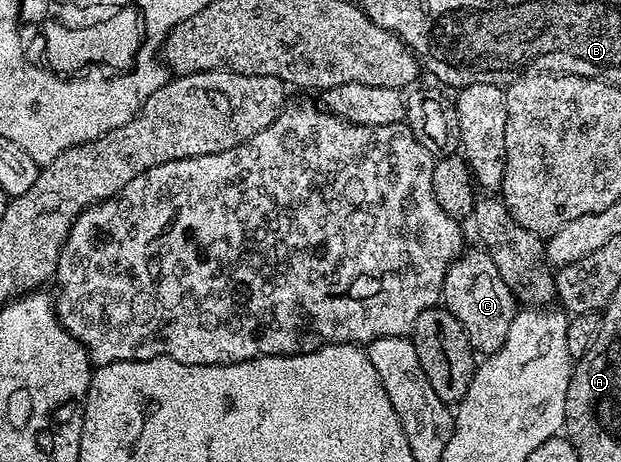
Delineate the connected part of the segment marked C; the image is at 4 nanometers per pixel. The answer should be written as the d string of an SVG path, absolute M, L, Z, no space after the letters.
M467 249L448 268L444 276L440 302L451 319L462 325L461 333L465 341L479 355L489 356L502 347L508 336L508 328L512 328L516 299L508 284L504 284L504 280L496 272L492 256L487 254L485 249L477 249Z

